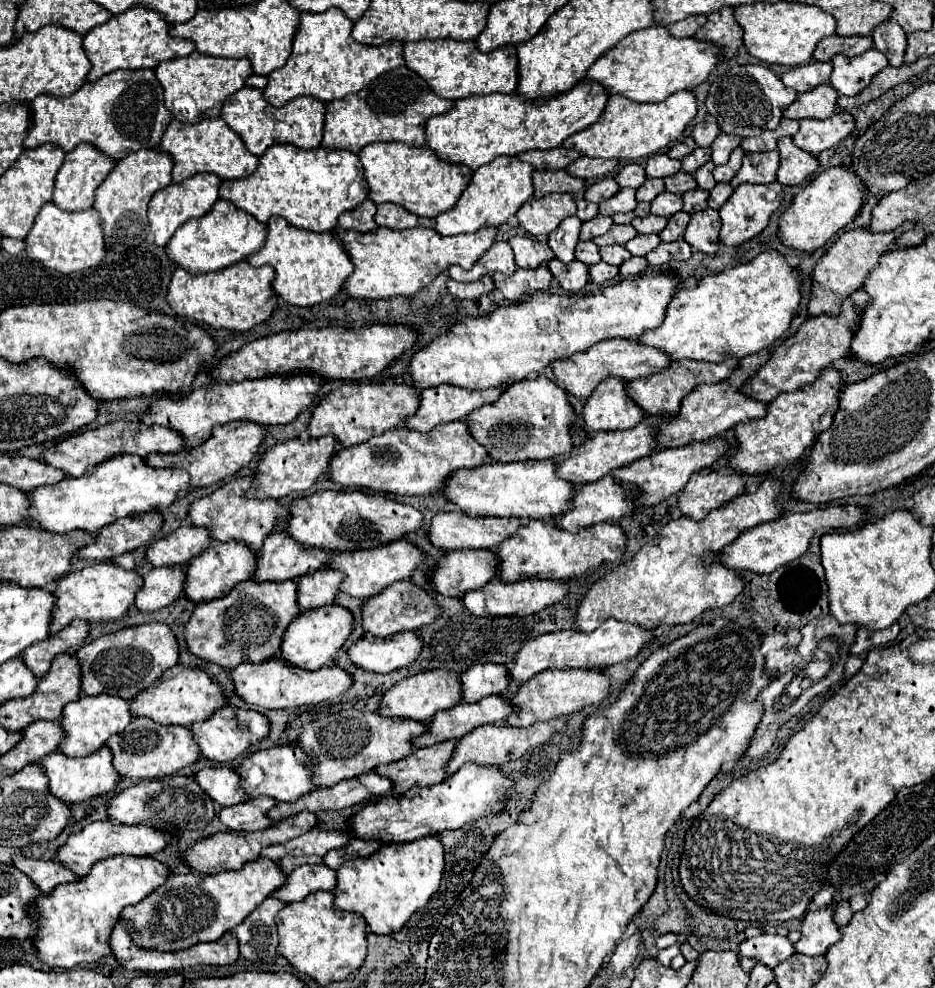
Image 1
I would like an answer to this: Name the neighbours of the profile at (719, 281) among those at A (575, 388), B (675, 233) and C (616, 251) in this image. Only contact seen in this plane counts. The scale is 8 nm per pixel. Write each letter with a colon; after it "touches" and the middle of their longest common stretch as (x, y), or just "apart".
A: touches (656, 348)
B: apart
C: apart

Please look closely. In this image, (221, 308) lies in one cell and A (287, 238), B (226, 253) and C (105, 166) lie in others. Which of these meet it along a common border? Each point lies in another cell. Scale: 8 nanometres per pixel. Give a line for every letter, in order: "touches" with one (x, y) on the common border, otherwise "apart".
A: touches (273, 277)
B: touches (209, 271)
C: apart

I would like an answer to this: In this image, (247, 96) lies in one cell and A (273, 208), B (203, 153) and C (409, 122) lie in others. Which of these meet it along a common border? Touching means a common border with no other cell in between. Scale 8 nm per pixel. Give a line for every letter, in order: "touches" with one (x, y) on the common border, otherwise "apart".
A: touches (291, 144)
B: touches (239, 136)
C: touches (323, 124)

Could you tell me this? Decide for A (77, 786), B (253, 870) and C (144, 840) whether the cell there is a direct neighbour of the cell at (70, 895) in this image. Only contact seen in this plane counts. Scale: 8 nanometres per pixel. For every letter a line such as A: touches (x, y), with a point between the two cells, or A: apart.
A: apart
B: touches (147, 896)
C: touches (115, 855)

